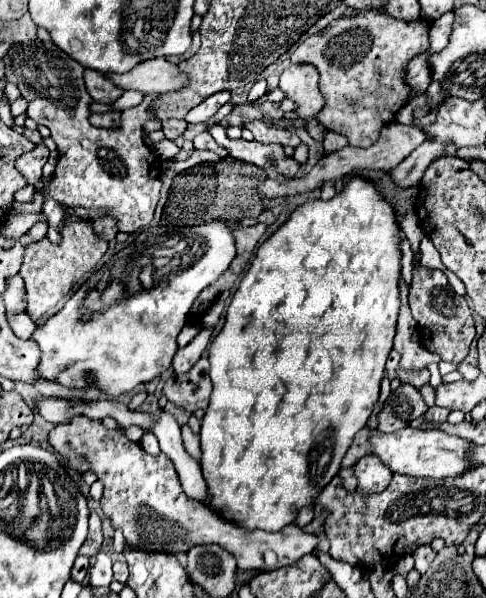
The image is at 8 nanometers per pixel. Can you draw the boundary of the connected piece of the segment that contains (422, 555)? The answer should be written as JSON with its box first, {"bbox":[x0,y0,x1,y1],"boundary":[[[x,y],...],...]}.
{"bbox":[413,544,435,574],"boundary":[[[423,544],[423,546],[419,546],[419,548],[415,550],[413,558],[415,558],[415,570],[419,570],[419,572],[423,574],[423,572],[427,570],[427,566],[433,562],[433,558],[435,558],[435,552],[431,550],[431,546]]]}

